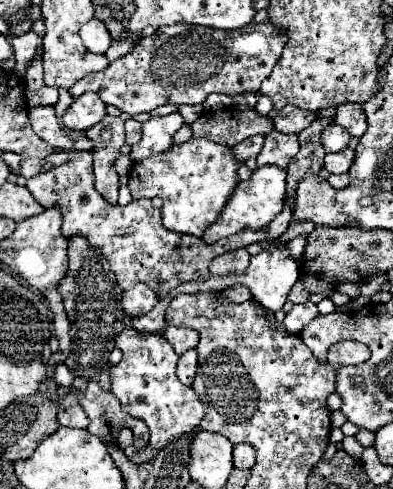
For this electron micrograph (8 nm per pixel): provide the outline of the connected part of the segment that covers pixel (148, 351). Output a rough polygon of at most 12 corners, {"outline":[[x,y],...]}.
{"outline":[[123,330],[111,390],[147,424],[151,462],[167,442],[197,430],[203,404],[175,376],[179,356],[159,334]]}

